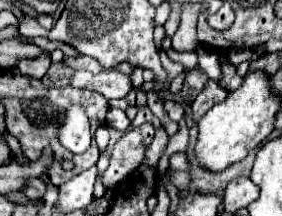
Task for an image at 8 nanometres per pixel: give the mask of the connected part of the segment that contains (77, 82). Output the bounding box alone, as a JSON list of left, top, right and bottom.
[70,70,132,100]

